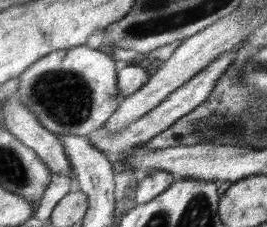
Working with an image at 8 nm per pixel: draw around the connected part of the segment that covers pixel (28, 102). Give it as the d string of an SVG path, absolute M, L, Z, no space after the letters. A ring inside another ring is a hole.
M72 47L70 51L57 50L38 59L18 78L18 92L24 106L40 121L42 127L58 137L87 136L105 126L123 100L116 89L114 59L102 49Z

